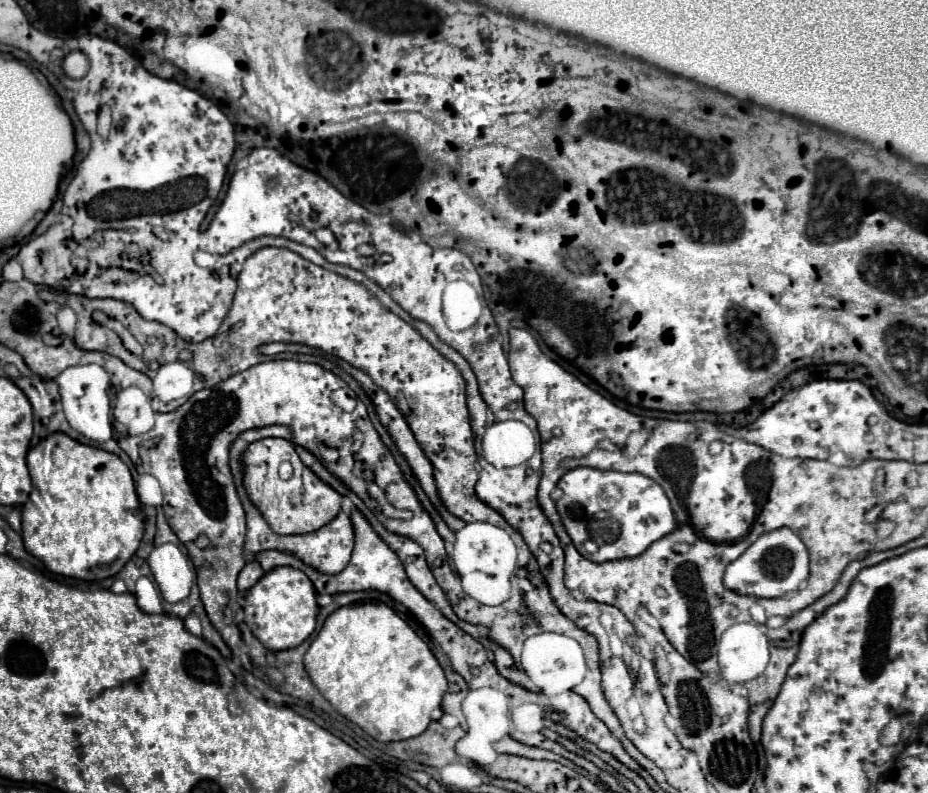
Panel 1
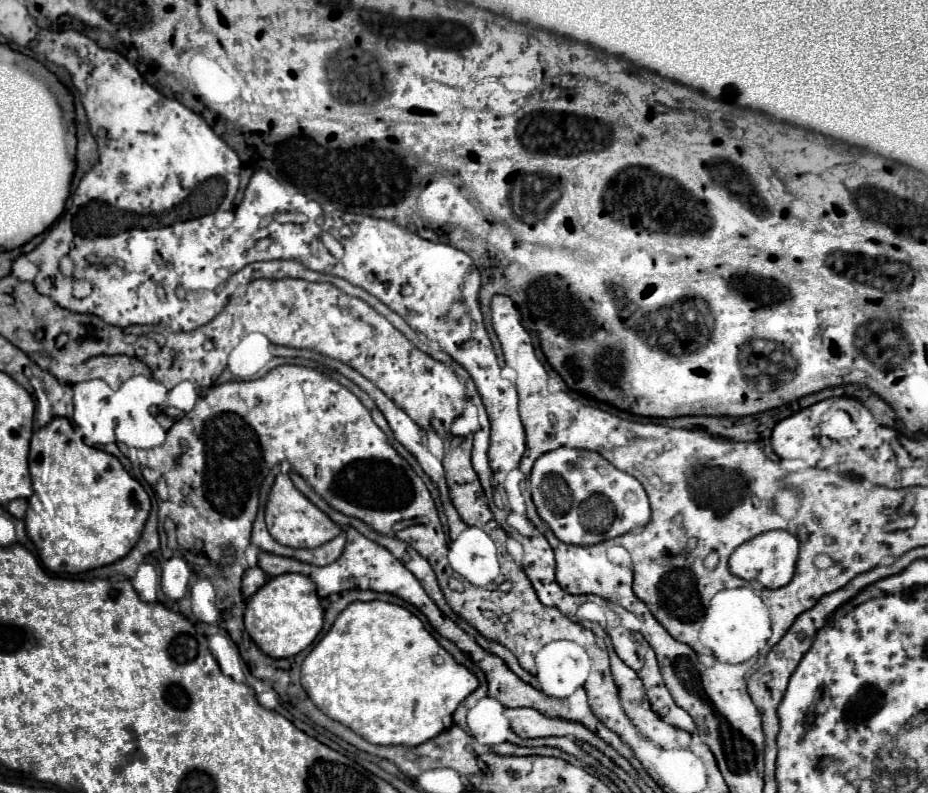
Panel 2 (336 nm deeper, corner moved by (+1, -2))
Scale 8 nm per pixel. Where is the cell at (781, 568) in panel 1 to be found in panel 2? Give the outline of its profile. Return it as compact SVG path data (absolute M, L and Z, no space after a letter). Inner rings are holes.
M767 531L761 533L741 547L737 547L729 559L729 569L733 575L745 581L757 581L767 589L781 589L791 583L799 557L799 541L787 531Z

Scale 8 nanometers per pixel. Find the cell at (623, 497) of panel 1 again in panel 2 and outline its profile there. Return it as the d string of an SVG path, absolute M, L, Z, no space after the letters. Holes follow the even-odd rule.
M553 449L535 461L529 483L539 517L551 527L557 539L569 545L597 545L643 529L651 521L651 507L643 485L595 451Z

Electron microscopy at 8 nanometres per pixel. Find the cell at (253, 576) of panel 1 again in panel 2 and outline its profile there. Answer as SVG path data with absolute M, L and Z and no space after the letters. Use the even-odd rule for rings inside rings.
M259 567L247 569L243 573L243 595L245 597L251 597L259 587L263 587L265 581L267 581L267 575Z

